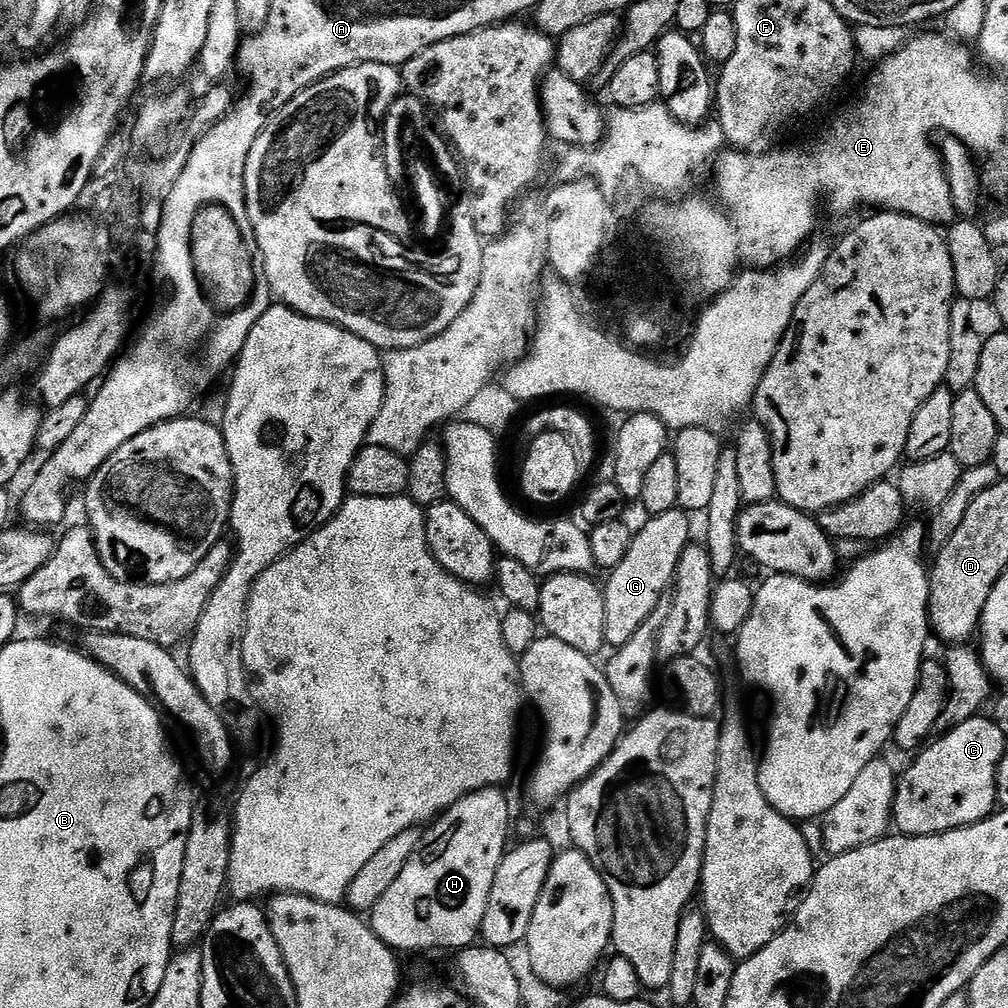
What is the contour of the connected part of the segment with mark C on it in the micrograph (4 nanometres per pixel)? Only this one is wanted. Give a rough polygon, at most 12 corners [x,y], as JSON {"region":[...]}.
{"region":[[977,714],[899,773],[895,831],[937,836],[998,804],[1005,729]]}

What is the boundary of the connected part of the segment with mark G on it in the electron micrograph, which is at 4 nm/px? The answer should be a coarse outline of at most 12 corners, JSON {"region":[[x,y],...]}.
{"region":[[674,507],[645,519],[602,591],[609,649],[669,591],[690,543]]}

